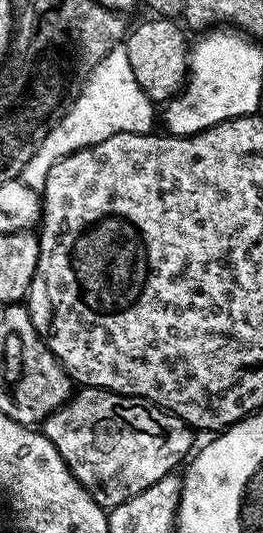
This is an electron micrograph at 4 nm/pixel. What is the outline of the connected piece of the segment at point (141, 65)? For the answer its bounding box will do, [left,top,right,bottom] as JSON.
[123,17,190,105]

